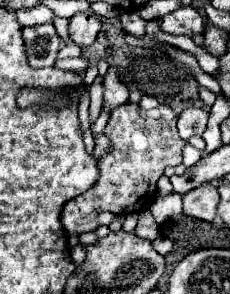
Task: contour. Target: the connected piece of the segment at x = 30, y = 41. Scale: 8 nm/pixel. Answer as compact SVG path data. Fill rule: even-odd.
M52 23L24 27L22 41L26 49L28 63L32 67L52 67L56 61L56 53L60 49L60 37Z

